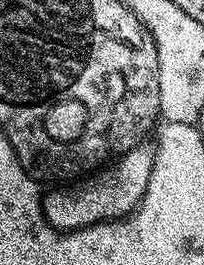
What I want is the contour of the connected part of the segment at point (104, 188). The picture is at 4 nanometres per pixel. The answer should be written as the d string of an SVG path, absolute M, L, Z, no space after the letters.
M140 145L120 155L106 169L88 174L70 185L56 186L59 187L56 191L46 192L43 195L43 216L48 225L64 232L113 219L126 219L143 200L149 177L153 173L154 160L154 150L150 146L147 148L147 145Z

